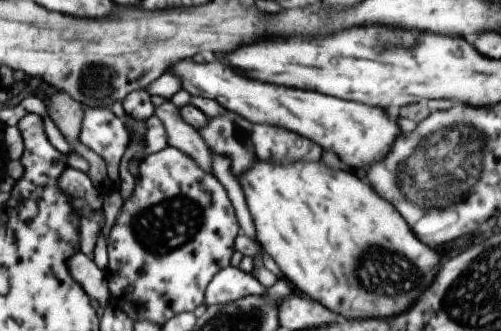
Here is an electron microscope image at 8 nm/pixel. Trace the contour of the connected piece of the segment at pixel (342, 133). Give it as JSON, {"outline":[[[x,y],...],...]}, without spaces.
{"outline":[[[184,59],[174,63],[170,71],[174,77],[178,77],[180,87],[190,95],[208,97],[250,123],[268,123],[284,127],[284,131],[294,131],[314,141],[318,147],[334,151],[348,167],[360,167],[382,159],[386,151],[390,151],[388,147],[392,145],[392,139],[398,135],[396,123],[390,121],[382,109],[352,101],[340,101],[312,91],[260,83],[240,75],[236,69],[230,69],[228,65],[222,65],[218,61],[194,63],[190,59]]]}

